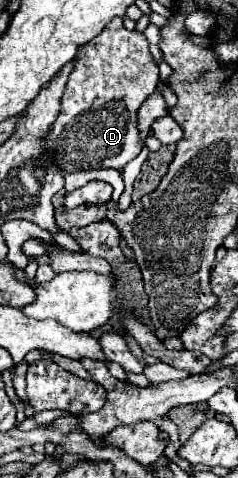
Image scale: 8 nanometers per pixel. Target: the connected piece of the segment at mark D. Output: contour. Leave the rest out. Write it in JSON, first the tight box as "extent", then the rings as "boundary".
{"extent":[43,17,159,175],"boundary":[[[115,17],[115,21],[111,21],[103,29],[103,33],[99,33],[99,37],[83,45],[83,49],[79,49],[75,57],[73,71],[69,73],[57,121],[51,125],[51,131],[43,137],[43,145],[51,153],[63,175],[103,167],[123,169],[131,159],[135,159],[143,149],[137,129],[137,111],[141,103],[157,89],[157,85],[159,85],[159,67],[151,57],[147,37],[137,31],[127,31],[121,17]]]}

